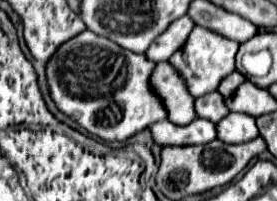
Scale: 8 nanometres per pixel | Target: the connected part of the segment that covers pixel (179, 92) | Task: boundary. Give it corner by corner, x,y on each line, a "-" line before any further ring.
167,61
155,65
149,85
151,91
163,101
163,107
167,109
167,119
171,123
187,125
195,119
195,109
191,109
195,99
187,93
183,79
179,77
179,73
175,73
175,69
171,69

